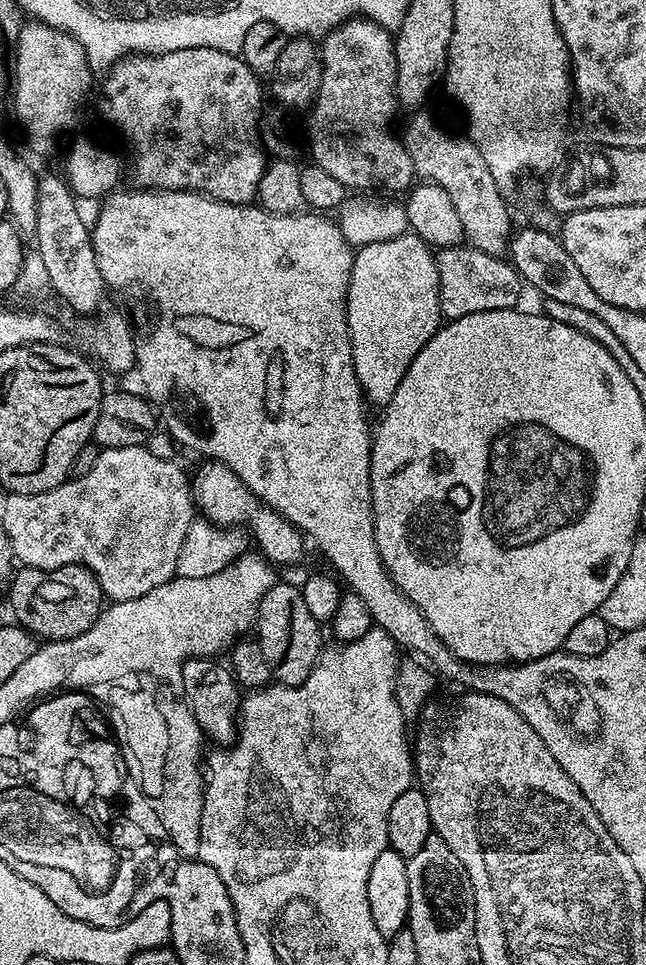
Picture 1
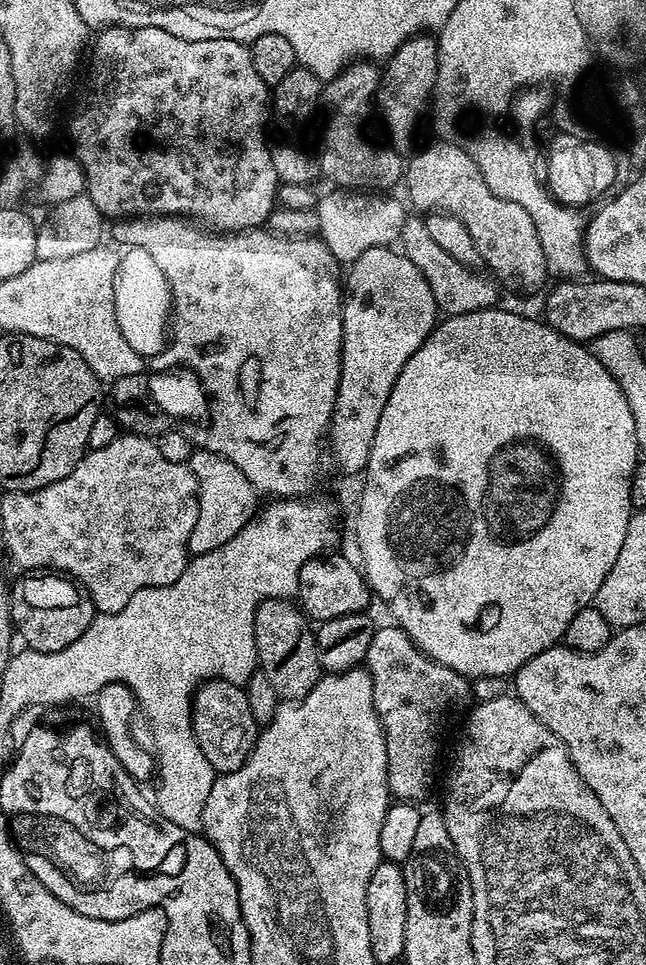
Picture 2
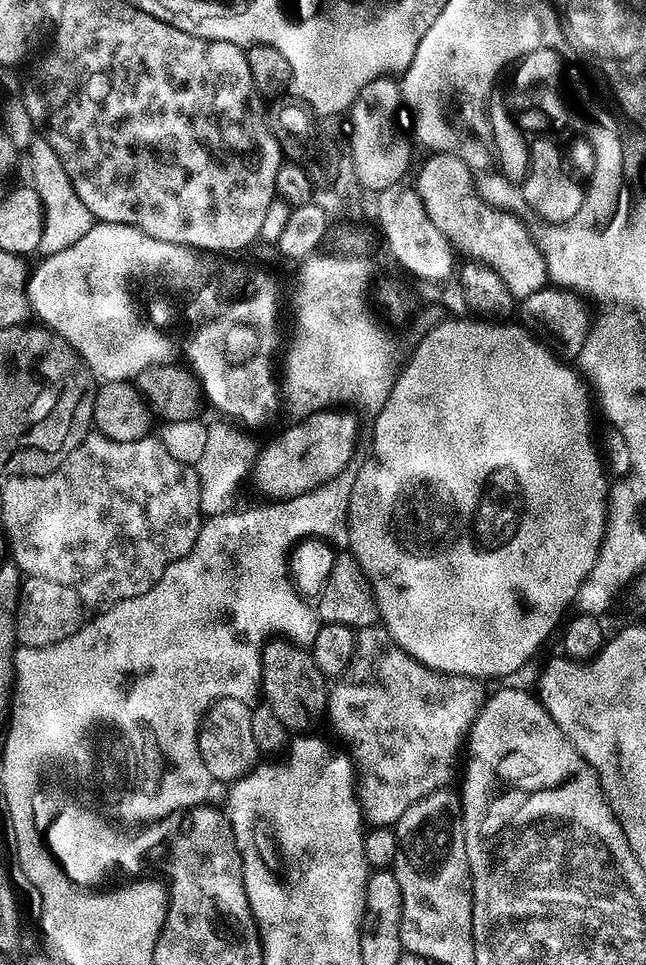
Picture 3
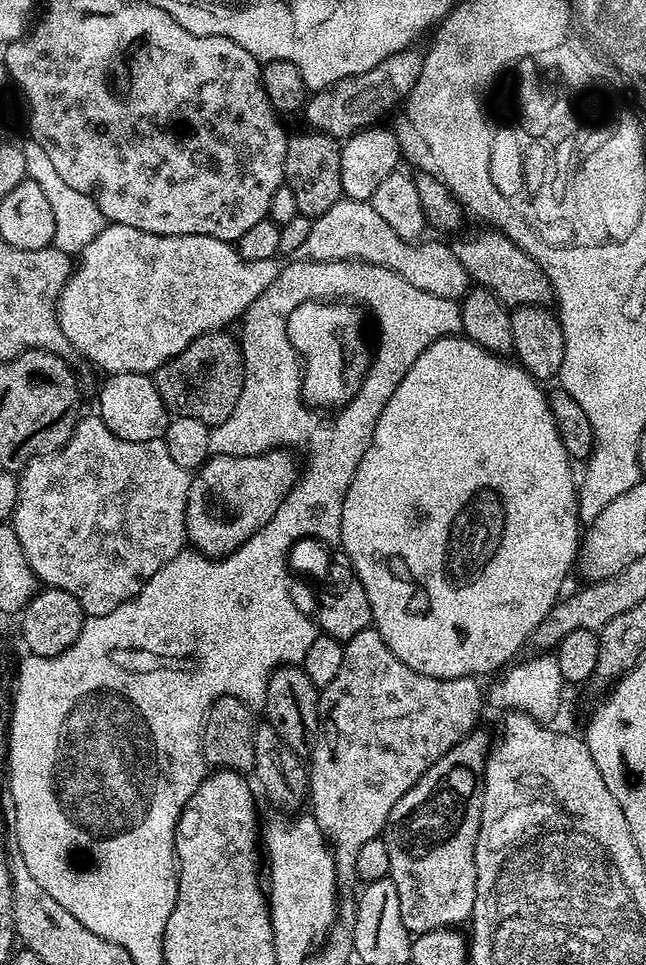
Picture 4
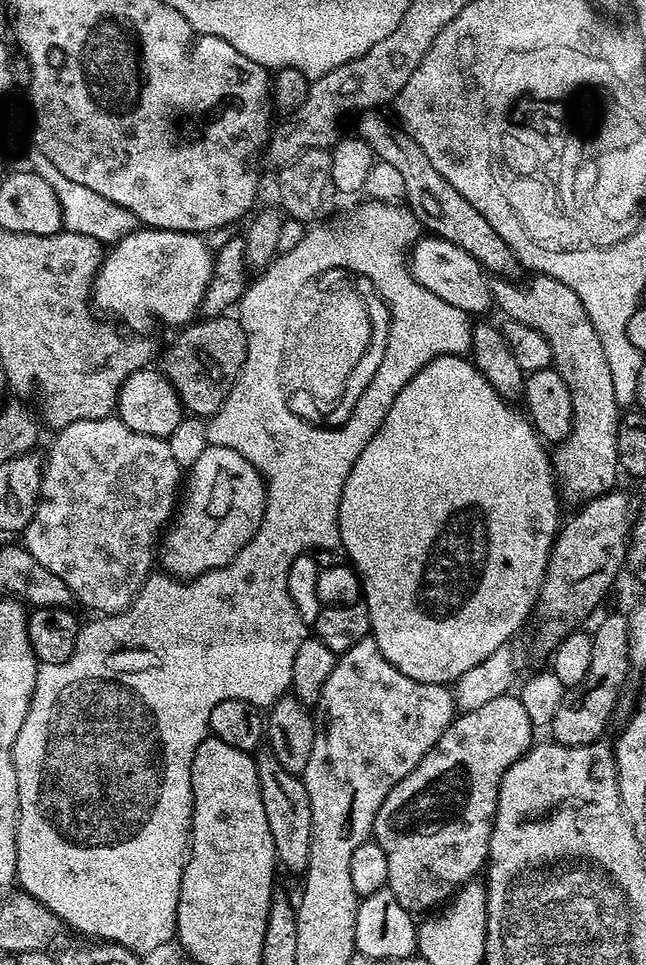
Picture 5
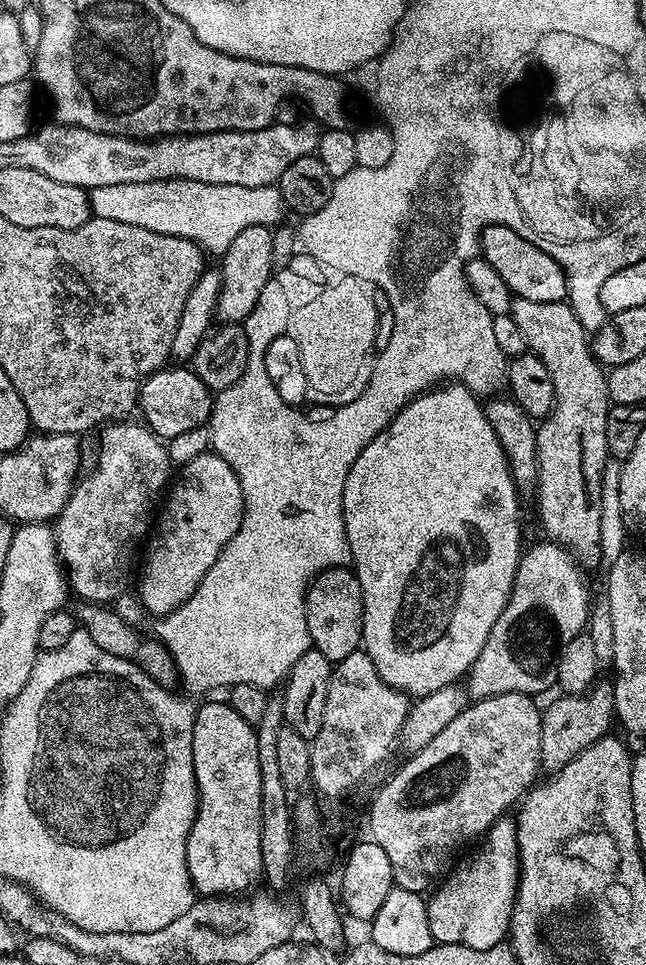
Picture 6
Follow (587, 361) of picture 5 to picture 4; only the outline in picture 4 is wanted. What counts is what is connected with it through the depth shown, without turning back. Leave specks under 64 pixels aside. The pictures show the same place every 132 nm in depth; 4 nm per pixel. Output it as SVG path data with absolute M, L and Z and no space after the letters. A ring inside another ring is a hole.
M483 230L476 232L473 236L464 236L460 234L455 237L456 241L451 241L450 246L454 250L454 258L466 266L469 277L479 287L490 289L500 301L507 304L509 309L519 308L521 306L544 306L553 299L552 283L548 280L547 274L506 234L495 230Z

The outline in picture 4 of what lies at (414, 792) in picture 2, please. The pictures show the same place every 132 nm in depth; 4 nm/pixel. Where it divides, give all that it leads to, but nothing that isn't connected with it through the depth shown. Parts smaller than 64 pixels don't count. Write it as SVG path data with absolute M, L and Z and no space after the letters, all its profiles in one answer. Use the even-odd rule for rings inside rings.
M375 627L362 630L362 634L354 634L354 638L350 638L344 644L342 666L338 666L338 674L334 677L334 682L326 685L320 694L318 734L316 735L316 744L312 748L310 767L308 768L310 814L318 822L324 837L328 839L332 849L332 857L336 863L336 883L341 889L357 887L356 855L358 850L362 850L362 845L365 842L377 839L383 833L384 827L388 825L390 810L394 810L398 798L402 798L402 794L406 794L406 790L414 787L418 778L422 778L422 774L426 774L426 770L430 770L430 766L434 766L434 762L438 762L438 758L446 755L462 737L468 735L477 727L476 719L480 716L480 702L482 706L482 688L480 690L476 684L479 683L470 676L454 678L453 680L439 680L433 676L423 676L414 670L410 670L410 666L406 666L406 662L398 659L390 650L390 646L386 646L386 642L381 638Z

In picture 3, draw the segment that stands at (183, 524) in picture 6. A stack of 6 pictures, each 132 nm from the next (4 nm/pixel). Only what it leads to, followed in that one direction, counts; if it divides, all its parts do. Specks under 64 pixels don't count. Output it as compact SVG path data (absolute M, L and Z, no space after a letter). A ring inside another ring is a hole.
M344 410L307 413L305 418L300 418L297 424L290 425L277 440L272 441L261 458L259 455L254 464L254 480L256 476L261 490L268 495L265 497L273 501L289 500L315 488L331 485L339 472L347 470L356 452L360 424L356 421L355 411L340 411Z

